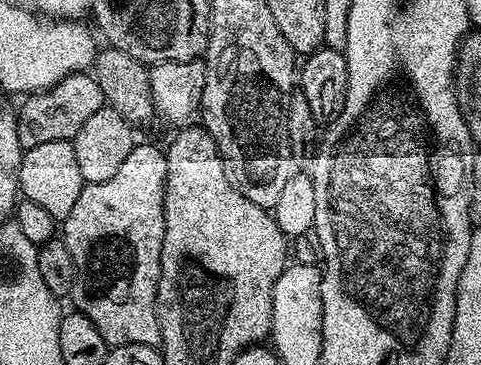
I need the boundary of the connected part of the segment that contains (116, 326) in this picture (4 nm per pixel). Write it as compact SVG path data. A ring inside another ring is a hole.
M135 144L128 152L128 160L116 171L112 180L83 185L72 212L60 222L62 243L72 252L72 264L76 264L76 280L72 295L73 309L88 316L92 324L104 336L107 347L144 344L161 347L158 323L158 281L160 280L160 256L164 244L164 196L168 164L165 149L158 146Z

